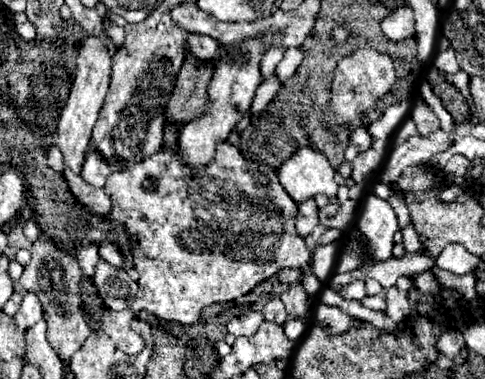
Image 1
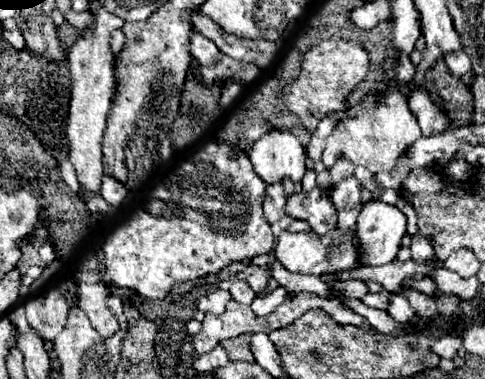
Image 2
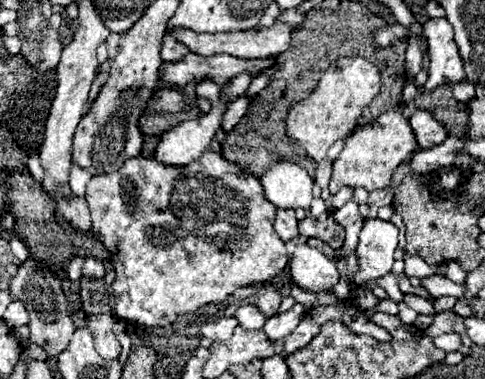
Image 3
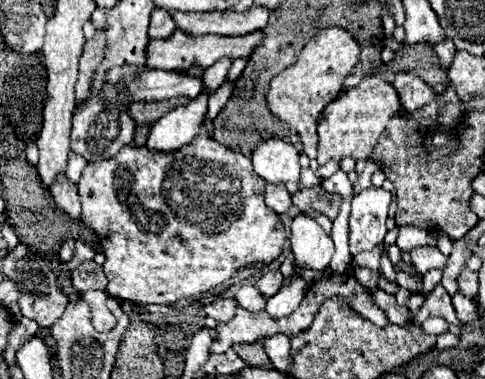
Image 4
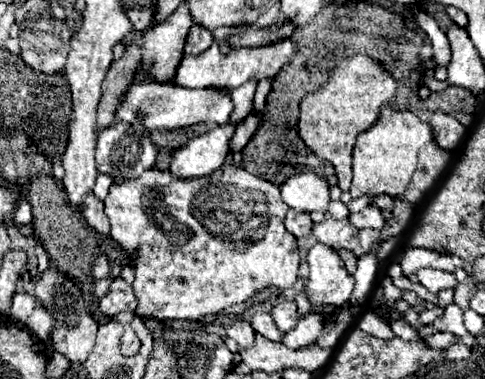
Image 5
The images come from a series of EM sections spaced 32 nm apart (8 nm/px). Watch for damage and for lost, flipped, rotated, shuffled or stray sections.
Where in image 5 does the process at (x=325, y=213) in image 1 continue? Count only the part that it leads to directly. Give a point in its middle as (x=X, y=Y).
(x=336, y=232)

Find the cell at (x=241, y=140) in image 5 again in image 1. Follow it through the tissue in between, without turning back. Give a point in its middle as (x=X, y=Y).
(x=266, y=92)

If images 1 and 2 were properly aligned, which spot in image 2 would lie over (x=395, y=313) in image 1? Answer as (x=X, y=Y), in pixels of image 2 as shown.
(x=395, y=312)

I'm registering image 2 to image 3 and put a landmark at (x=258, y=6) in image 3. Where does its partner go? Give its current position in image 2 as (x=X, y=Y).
(x=278, y=23)

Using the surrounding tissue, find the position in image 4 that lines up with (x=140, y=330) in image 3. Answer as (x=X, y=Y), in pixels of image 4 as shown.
(x=137, y=306)

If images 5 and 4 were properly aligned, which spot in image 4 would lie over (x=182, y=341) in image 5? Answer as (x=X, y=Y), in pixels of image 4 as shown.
(x=160, y=324)

